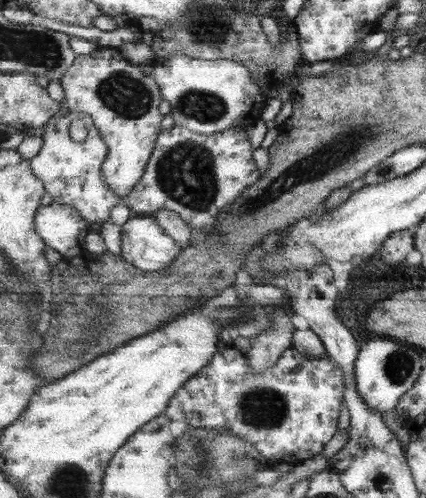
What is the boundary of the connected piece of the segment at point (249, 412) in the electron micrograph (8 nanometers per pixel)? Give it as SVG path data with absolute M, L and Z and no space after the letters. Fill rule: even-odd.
M229 345L226 351L220 350L198 375L178 391L165 413L174 421L184 421L190 427L230 430L239 438L253 443L273 464L284 462L296 465L315 458L338 433L338 419L342 405L346 403L346 391L345 373L328 354L311 358L290 347L274 367L266 371L253 371L247 362L247 354Z

